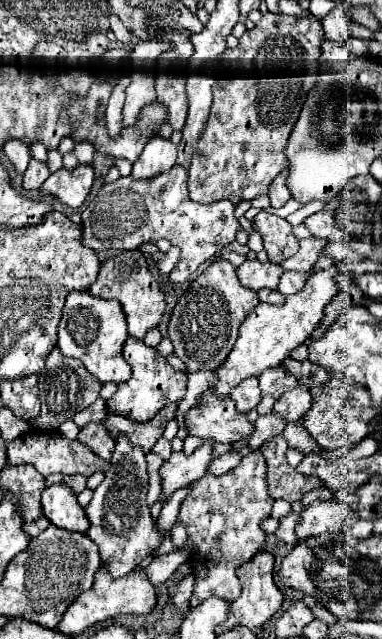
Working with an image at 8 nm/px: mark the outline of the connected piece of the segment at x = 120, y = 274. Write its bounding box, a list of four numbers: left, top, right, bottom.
[89,250,165,340]

